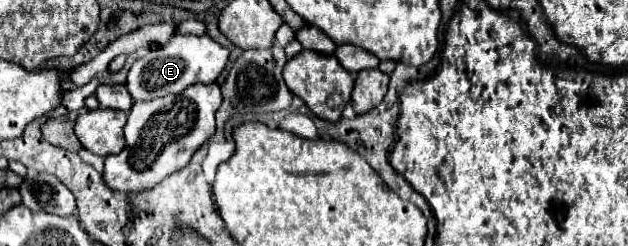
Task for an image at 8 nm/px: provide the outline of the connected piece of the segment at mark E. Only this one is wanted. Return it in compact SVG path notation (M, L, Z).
M207 34L173 36L165 46L151 50L147 56L133 62L133 66L127 72L127 90L133 96L133 100L139 102L155 100L167 94L181 94L187 86L195 82L203 82L203 84L215 82L217 76L223 72L227 58L229 58L229 50L219 46Z

